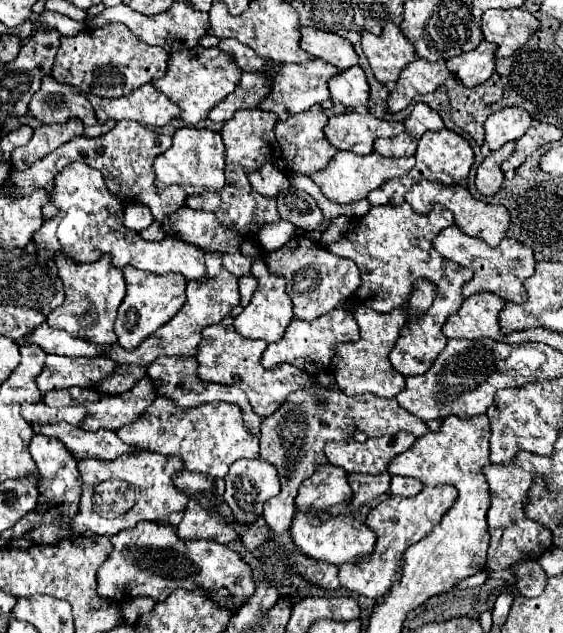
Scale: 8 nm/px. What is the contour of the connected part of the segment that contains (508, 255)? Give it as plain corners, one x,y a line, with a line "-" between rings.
452,225
452,227
446,227
434,239
434,247
440,255
444,255
444,257
448,257
448,259
452,259
464,267
470,267
474,271
472,281
468,281
464,285
464,291
462,291
464,297
472,297
474,293
490,291
490,293
500,295
506,301
514,301
514,303
526,301
524,281
534,273
534,267
536,267
534,251
528,245
524,245
516,239
502,239
498,247
490,247
480,239
464,235
456,225

